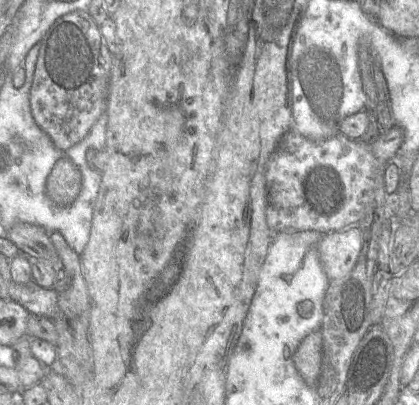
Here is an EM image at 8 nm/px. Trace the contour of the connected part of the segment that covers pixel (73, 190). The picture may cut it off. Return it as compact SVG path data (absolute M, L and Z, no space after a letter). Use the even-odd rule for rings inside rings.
M59 159L46 181L46 193L50 200L58 207L70 206L78 198L81 187L79 168L70 159Z

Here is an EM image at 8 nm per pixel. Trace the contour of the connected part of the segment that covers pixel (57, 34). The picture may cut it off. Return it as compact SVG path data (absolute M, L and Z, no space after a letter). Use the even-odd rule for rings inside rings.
M87 11L65 14L48 29L40 41L30 108L35 122L57 148L67 150L79 143L106 112L112 66L113 56Z

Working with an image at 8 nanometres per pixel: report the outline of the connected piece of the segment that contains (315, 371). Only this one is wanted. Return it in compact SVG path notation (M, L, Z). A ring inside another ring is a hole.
M321 330L308 334L294 353L295 368L304 382L317 389L321 373L323 356L323 339Z

